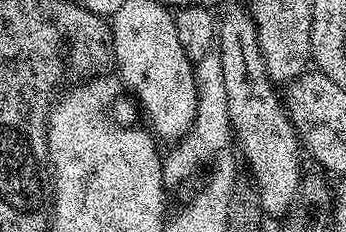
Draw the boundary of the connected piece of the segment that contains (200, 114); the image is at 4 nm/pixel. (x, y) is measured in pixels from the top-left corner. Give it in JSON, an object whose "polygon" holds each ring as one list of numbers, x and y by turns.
{"polygon":[[211,51,195,66,197,96,200,105,196,109,195,123,163,158,163,177,165,184,176,187,190,178,204,162,210,160,218,151,231,142,232,132,229,123,226,87,223,84,222,61,219,52]]}

